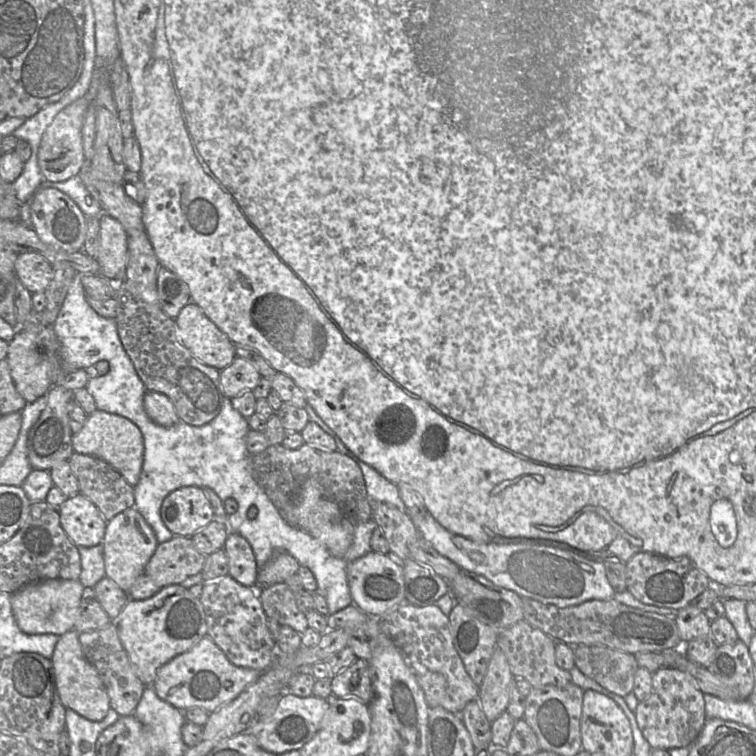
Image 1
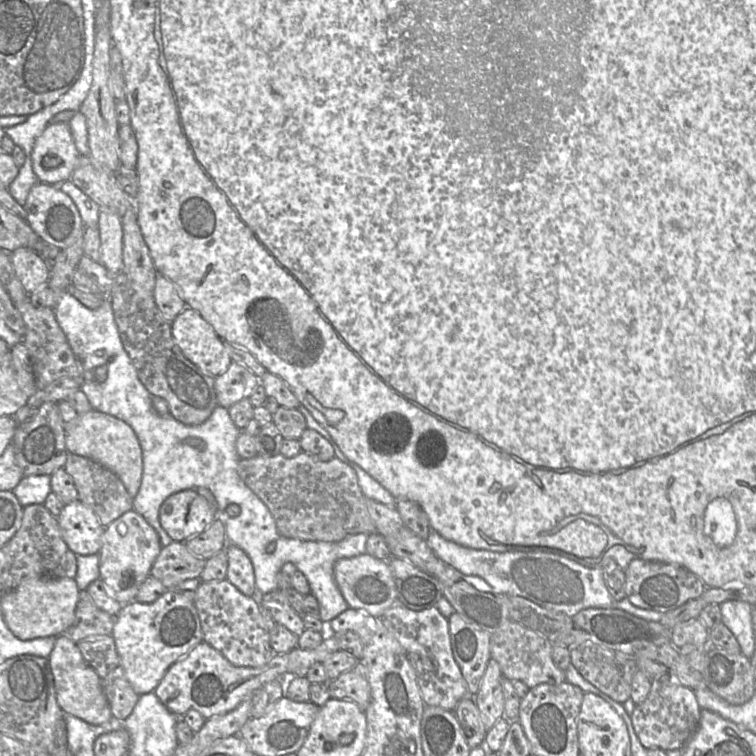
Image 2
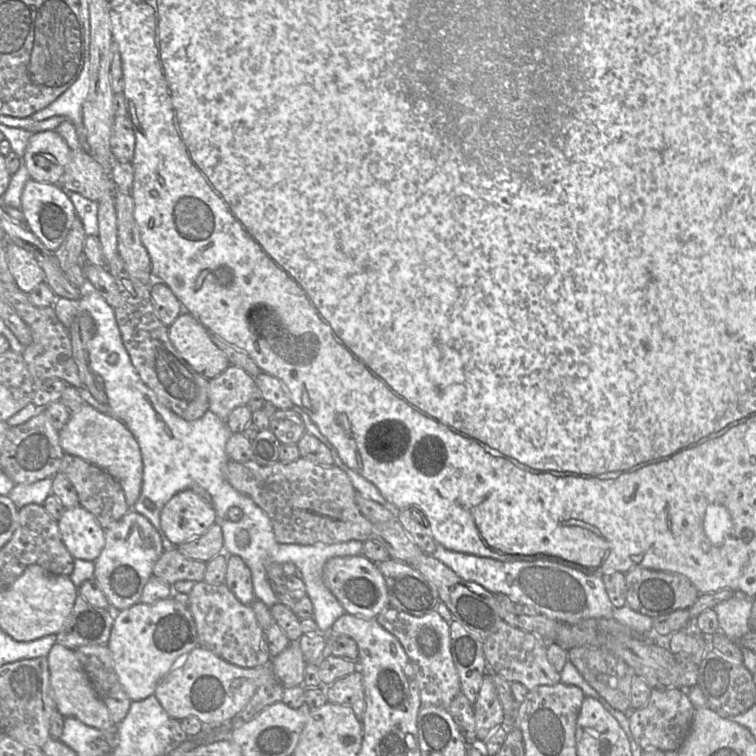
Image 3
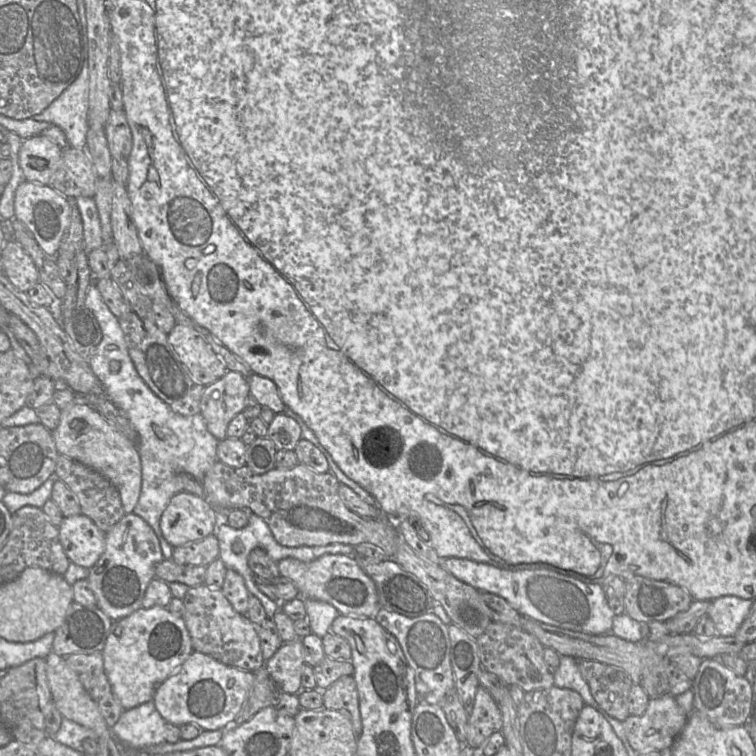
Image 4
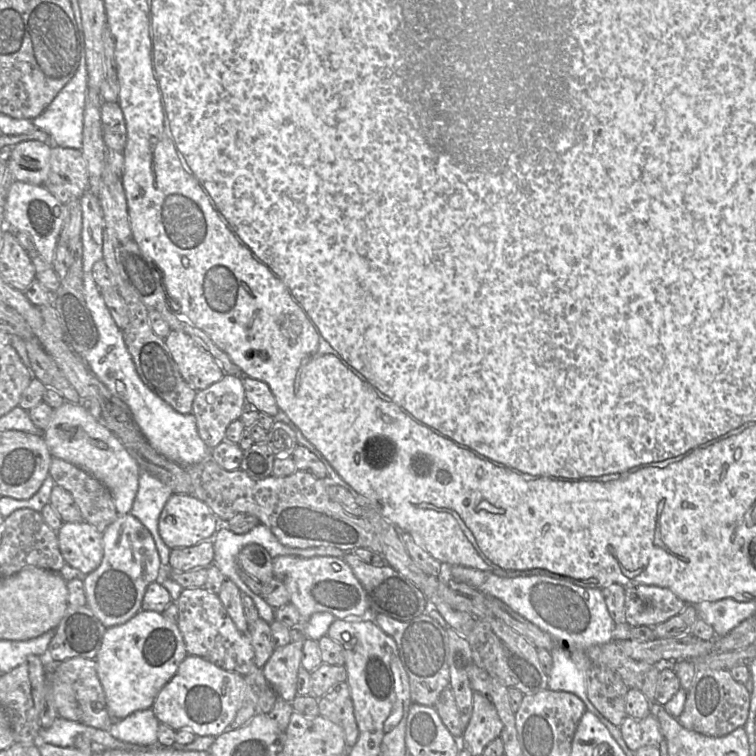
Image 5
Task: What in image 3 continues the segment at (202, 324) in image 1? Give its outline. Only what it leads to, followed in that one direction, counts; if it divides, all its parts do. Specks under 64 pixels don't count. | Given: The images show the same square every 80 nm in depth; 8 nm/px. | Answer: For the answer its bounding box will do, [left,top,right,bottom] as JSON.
[169,312,230,380]

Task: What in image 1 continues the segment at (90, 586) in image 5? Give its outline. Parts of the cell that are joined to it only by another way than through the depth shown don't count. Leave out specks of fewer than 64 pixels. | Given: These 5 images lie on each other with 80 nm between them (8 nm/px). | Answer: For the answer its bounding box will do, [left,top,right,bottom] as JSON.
[102,508,158,593]

